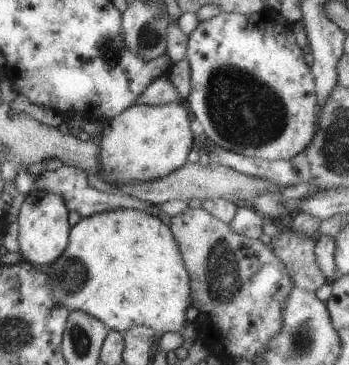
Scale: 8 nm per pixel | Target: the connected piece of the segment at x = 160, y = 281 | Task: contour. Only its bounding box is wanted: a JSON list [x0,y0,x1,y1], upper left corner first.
[47,209,191,334]

